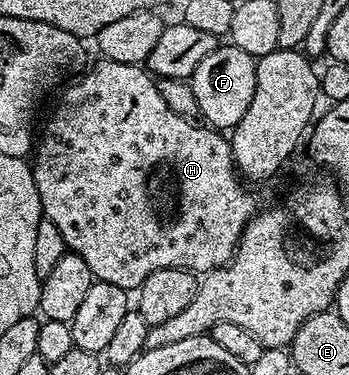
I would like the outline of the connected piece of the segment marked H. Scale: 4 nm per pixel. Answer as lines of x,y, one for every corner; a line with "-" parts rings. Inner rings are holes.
101,59
99,63
92,69
89,67
79,77
80,84
69,83
63,89
65,92
64,97
60,100
60,105
53,110
52,117
49,118
48,125
44,128
44,133
41,136
39,133
38,139
35,141
30,167
34,186
38,190
43,219
54,222
54,226
58,226
64,239
65,249
78,253
82,262
86,262
86,266
90,266
96,280
110,282
125,290
139,289
140,284
146,282
148,275
159,268
185,268
188,272
203,274
222,267
236,253
236,247
241,234
244,233
245,226
258,211
258,203
256,204
255,198
243,188
245,185
236,171
229,137
223,131
174,114
174,110
170,110
170,106
166,106
162,94
158,94
156,80
141,65
106,59

